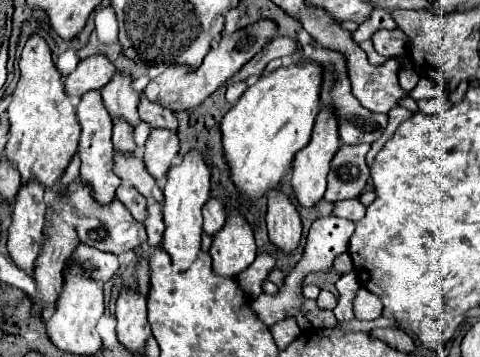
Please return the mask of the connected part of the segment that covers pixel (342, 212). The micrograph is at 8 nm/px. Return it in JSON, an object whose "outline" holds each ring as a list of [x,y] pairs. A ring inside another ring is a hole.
{"outline":[[[348,199],[348,201],[334,203],[332,213],[336,213],[336,217],[344,217],[344,219],[350,219],[350,221],[360,221],[366,213],[366,207],[358,199]]]}

